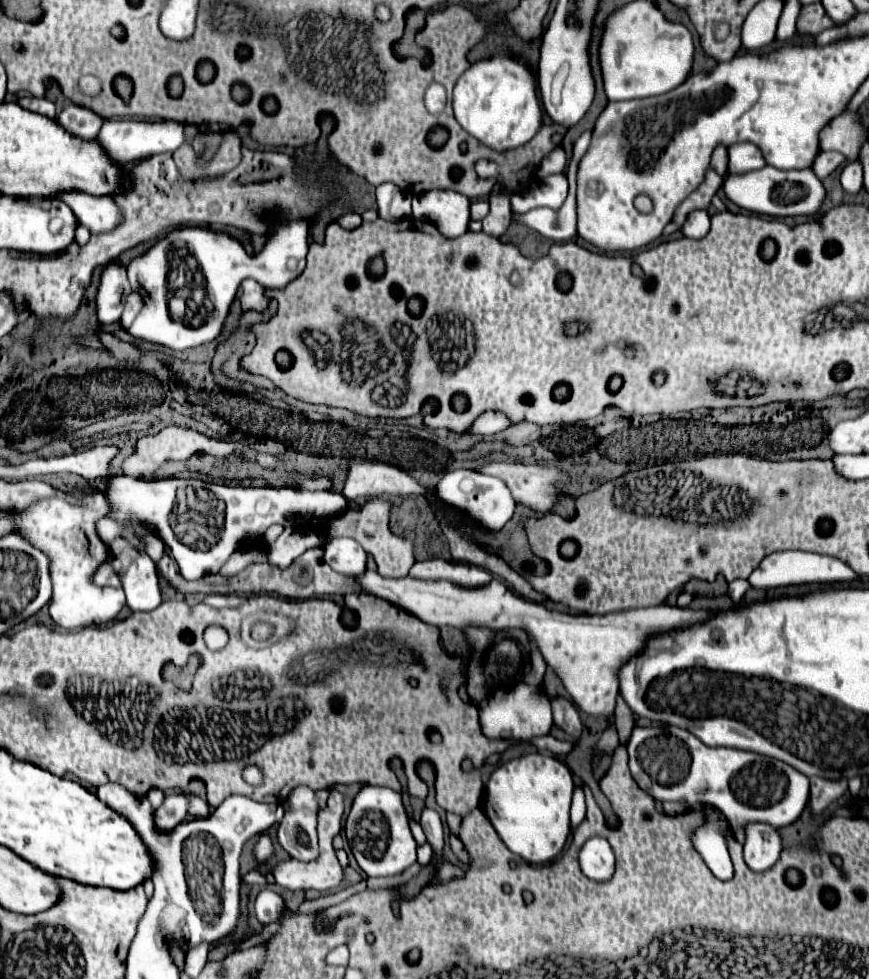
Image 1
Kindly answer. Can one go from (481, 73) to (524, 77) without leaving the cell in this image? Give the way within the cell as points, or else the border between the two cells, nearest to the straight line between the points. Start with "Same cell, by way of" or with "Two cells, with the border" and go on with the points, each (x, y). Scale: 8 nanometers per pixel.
Same cell, by way of (508, 64)

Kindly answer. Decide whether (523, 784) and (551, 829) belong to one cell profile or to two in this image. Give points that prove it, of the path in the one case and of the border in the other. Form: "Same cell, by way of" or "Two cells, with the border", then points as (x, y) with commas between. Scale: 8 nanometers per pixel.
Same cell, by way of (533, 807)

